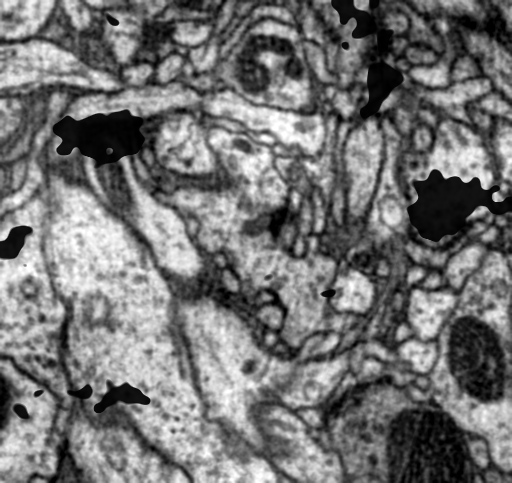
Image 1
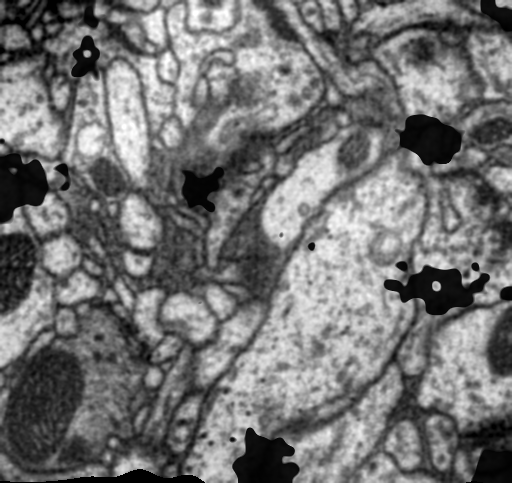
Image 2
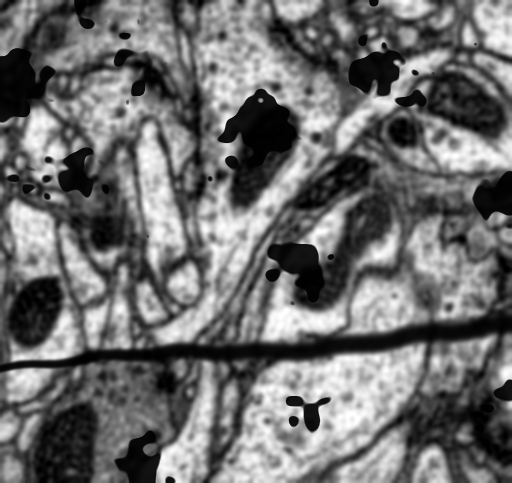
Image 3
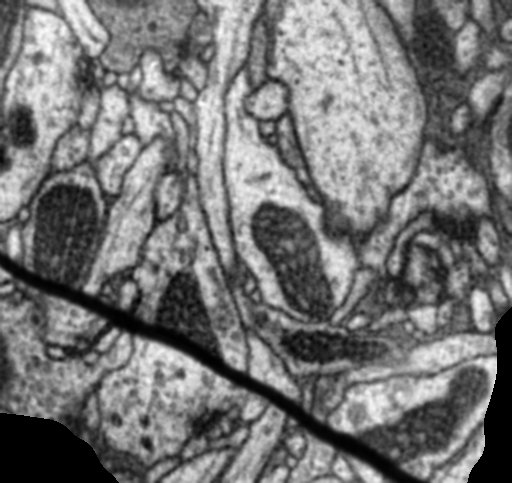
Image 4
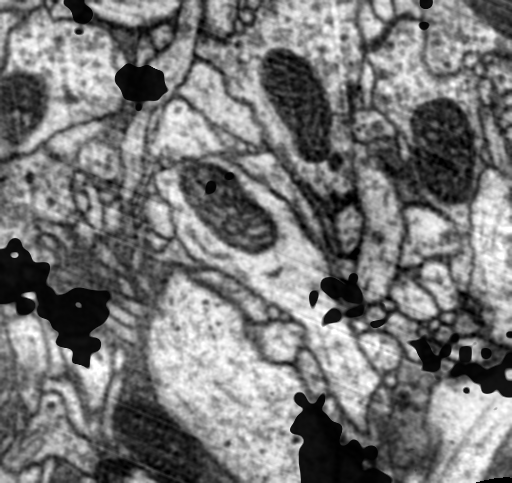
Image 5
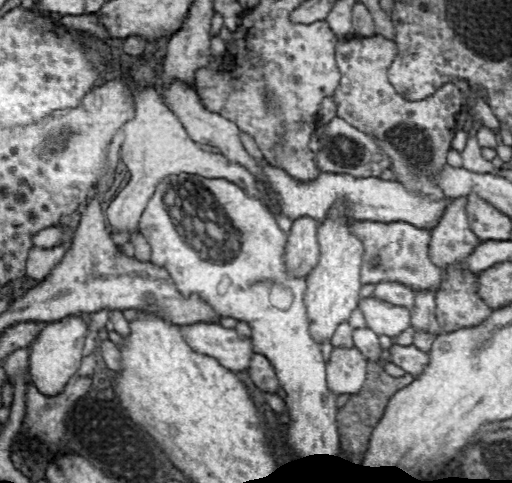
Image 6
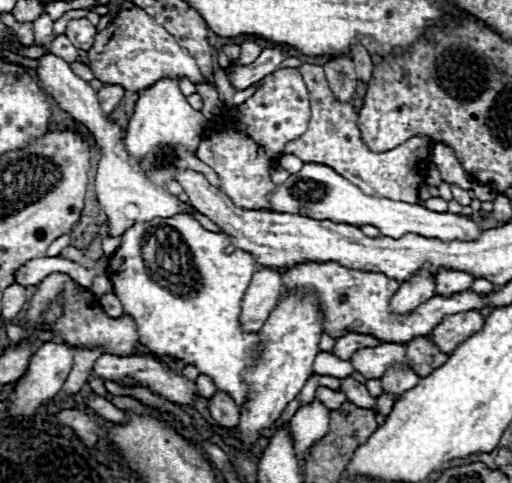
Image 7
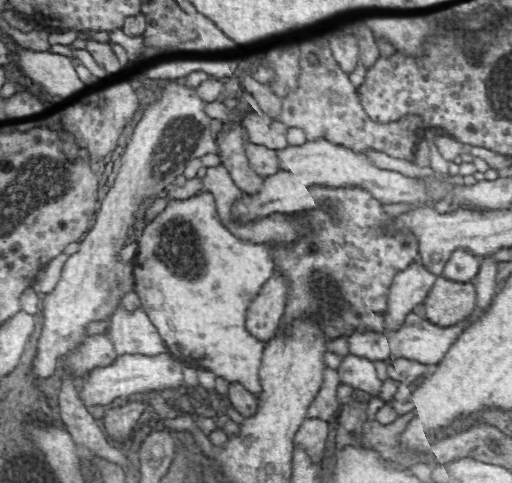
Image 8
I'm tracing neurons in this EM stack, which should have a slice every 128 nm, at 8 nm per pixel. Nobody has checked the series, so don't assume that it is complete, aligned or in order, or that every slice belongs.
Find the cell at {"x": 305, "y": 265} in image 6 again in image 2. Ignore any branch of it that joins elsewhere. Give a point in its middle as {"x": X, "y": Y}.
{"x": 139, "y": 226}

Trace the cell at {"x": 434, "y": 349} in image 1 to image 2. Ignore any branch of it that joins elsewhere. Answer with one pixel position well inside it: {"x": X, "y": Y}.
{"x": 77, "y": 287}

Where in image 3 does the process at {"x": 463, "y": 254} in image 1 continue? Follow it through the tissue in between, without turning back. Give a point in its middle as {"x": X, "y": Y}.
{"x": 86, "y": 283}

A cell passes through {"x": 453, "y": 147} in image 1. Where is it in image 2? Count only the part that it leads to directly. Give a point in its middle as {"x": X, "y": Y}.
{"x": 22, "y": 117}

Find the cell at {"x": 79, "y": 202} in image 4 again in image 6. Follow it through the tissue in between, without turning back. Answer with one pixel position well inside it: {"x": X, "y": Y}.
{"x": 417, "y": 135}

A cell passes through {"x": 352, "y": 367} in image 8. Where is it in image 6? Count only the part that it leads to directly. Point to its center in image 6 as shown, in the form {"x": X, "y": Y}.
{"x": 407, "y": 357}

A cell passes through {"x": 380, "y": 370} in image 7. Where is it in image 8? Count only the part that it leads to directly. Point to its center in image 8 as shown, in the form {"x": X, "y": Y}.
{"x": 420, "y": 341}

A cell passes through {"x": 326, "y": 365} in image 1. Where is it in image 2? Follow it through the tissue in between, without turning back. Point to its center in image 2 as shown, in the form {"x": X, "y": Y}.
{"x": 182, "y": 314}

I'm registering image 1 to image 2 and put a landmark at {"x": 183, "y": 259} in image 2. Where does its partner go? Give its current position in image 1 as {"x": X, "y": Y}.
{"x": 295, "y": 328}

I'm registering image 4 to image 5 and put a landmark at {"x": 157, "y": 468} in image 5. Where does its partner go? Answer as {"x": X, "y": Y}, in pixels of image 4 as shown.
{"x": 443, "y": 19}

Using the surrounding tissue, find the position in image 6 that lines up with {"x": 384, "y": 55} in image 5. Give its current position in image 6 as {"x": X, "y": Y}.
{"x": 358, "y": 68}

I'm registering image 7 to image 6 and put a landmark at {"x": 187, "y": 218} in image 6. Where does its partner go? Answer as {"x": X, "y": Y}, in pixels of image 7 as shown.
{"x": 159, "y": 261}

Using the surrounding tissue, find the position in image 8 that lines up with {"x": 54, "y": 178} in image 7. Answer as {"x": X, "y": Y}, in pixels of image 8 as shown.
{"x": 72, "y": 175}

